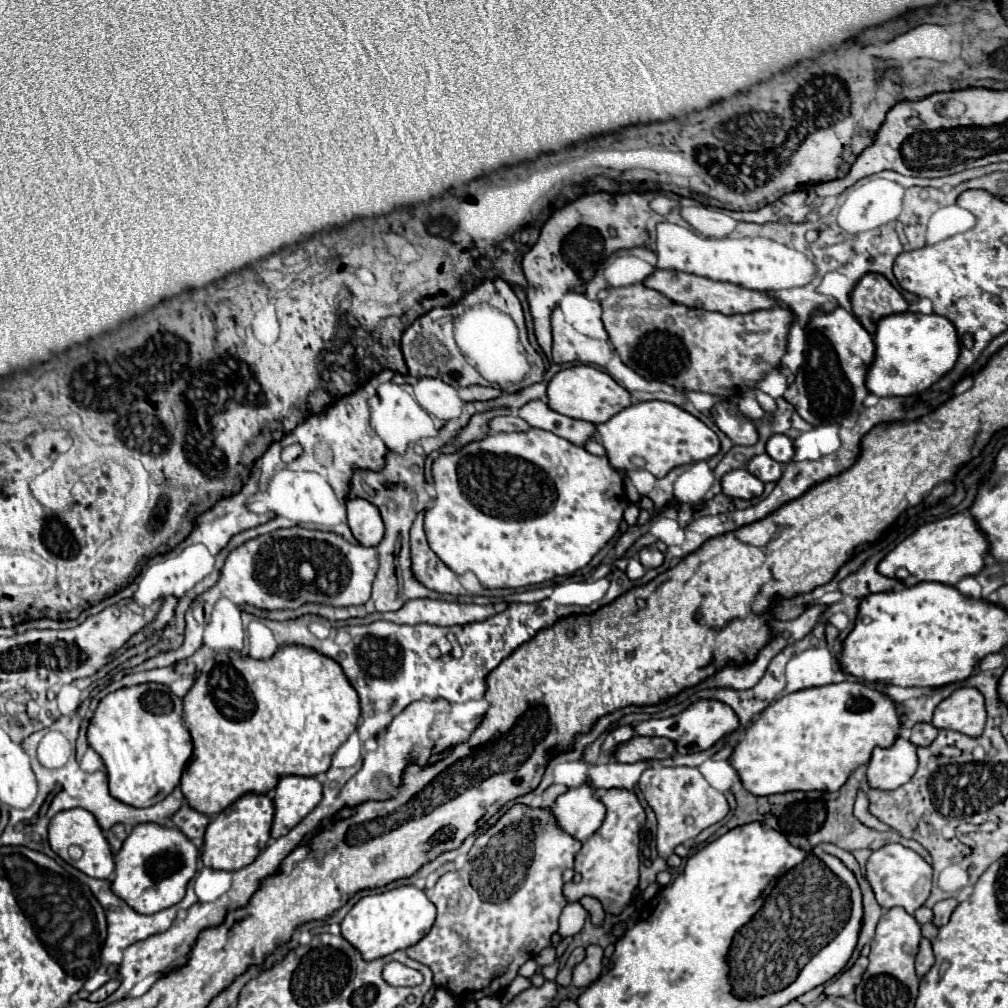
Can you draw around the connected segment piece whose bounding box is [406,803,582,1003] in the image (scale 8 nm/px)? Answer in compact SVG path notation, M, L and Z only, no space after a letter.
M520 803L512 805L492 827L478 835L474 847L468 851L466 865L444 873L434 889L428 891L428 899L436 905L438 915L430 933L406 949L408 957L428 965L434 973L434 983L452 993L456 1003L478 1001L484 995L500 995L518 975L520 965L550 945L552 935L558 931L558 917L568 905L562 893L562 873L574 867L574 857L580 847L582 841L562 831L548 807L532 809Z

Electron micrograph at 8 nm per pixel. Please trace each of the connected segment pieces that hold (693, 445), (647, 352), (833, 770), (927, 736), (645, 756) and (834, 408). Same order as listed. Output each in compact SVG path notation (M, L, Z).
M644 401L632 403L622 409L610 421L596 427L598 441L606 449L606 457L616 471L636 471L646 469L654 477L664 477L670 469L686 463L706 461L720 451L720 441L716 433L706 427L694 415L682 411L680 407L664 401Z
M642 283L610 287L600 305L608 341L626 367L646 381L666 383L678 391L702 391L722 399L754 389L764 375L780 365L792 321L792 313L778 305L746 315L690 309Z
M844 681L838 685L824 685L788 693L776 699L758 719L746 729L744 739L730 755L732 767L738 771L744 789L752 795L766 797L788 791L838 791L848 775L870 761L874 747L890 747L900 731L900 715L896 705L878 689L862 683Z
M916 723L912 727L910 741L914 745L918 745L918 747L926 747L926 745L930 745L936 739L936 735L938 735L938 729L932 723Z
M632 737L626 743L620 743L614 751L614 759L620 763L636 763L650 759L666 759L676 751L676 745L670 739L662 737Z
M838 305L830 313L816 313L810 317L806 325L806 343L806 361L796 373L794 383L784 393L784 399L794 405L798 415L810 425L822 425L826 421L842 425L848 419L854 419L862 409L864 397L868 395L864 377L876 349L872 335L850 311Z

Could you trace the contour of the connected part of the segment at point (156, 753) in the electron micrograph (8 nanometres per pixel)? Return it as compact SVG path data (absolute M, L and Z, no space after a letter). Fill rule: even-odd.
M142 683L108 693L100 699L88 725L88 745L102 757L110 781L110 795L132 807L150 807L162 801L180 783L182 771L192 755L192 739L182 717L182 699L166 685Z

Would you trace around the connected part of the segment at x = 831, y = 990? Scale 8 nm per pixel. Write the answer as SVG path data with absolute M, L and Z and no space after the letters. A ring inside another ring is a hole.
M860 955L850 969L842 971L838 977L834 977L832 981L826 983L824 993L834 995L834 997L850 997L854 993L856 985L862 981L862 973L866 971L866 965L868 965L868 957Z

